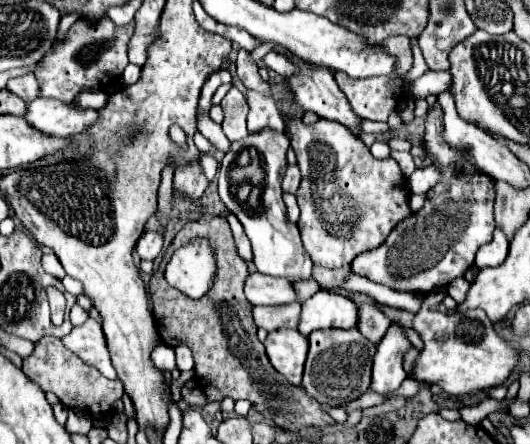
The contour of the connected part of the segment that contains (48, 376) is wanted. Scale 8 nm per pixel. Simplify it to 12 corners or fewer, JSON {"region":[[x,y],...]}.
{"region":[[46,336],[22,370],[70,410],[108,416],[124,394]]}

